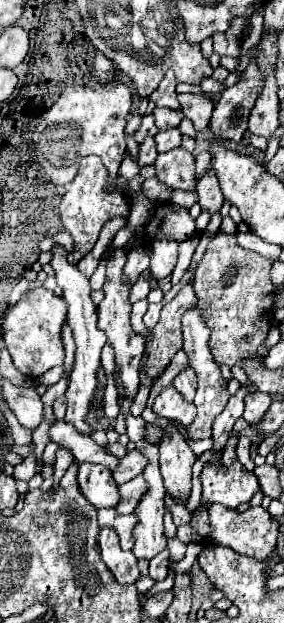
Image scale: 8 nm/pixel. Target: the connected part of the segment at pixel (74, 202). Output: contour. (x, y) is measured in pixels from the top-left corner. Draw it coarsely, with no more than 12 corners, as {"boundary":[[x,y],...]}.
{"boundary":[[81,160],[59,206],[75,260],[107,220],[129,214],[123,192],[107,194],[107,170]]}

